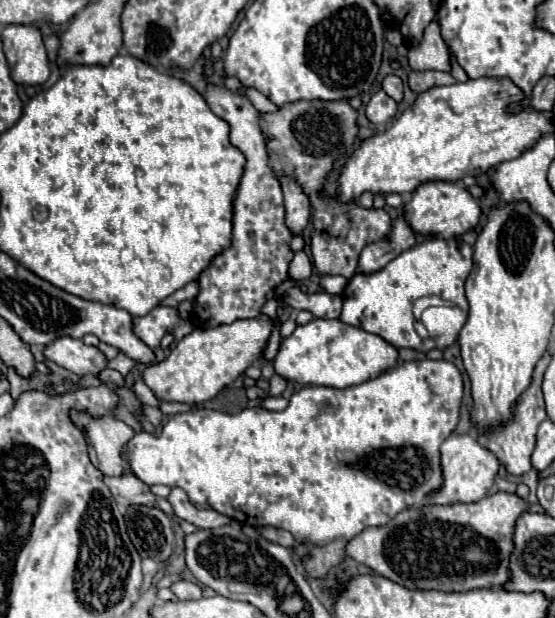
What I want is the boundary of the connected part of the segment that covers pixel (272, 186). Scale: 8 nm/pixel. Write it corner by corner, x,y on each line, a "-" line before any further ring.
208,85
204,93
210,109
230,125
230,141
246,155
244,175
234,201
234,239
232,245
222,251
206,271
198,277
200,293
194,305
196,323
214,327
220,323
232,323
236,319
258,317
266,295
272,293
282,281
288,279
288,263
292,261
290,241
292,233
284,223
284,203
280,181
268,167
266,141
262,137
258,111
254,105
234,91
220,85

